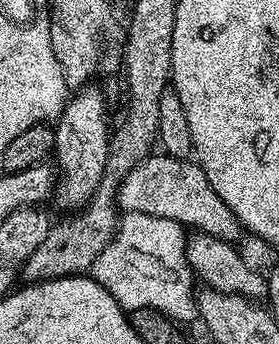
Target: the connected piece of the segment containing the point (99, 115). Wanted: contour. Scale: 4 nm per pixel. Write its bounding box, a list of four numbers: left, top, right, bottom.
[53,84,109,212]

